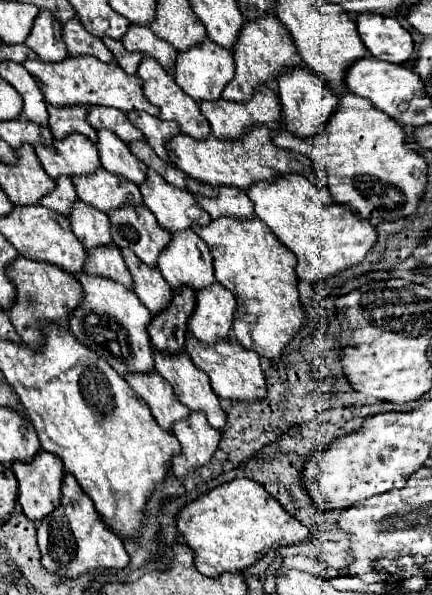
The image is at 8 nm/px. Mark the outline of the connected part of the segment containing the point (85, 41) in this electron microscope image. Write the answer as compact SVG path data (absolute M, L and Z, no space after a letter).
M72 18L70 22L64 24L62 40L68 48L68 56L94 56L106 64L114 62L114 56L104 46L104 42L98 36L86 32L78 18Z

